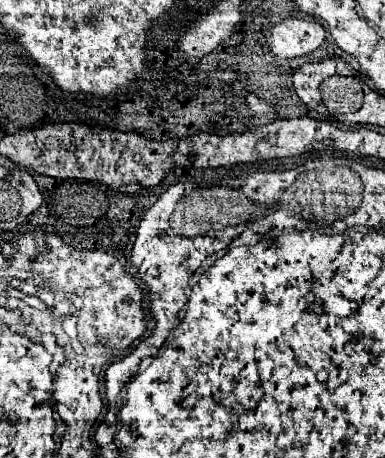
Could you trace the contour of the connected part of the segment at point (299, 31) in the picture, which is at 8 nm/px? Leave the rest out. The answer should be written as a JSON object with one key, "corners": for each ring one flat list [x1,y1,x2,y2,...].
{"corners":[[285,18,271,30,271,50,281,58,305,56,321,46,325,28,315,20]]}

